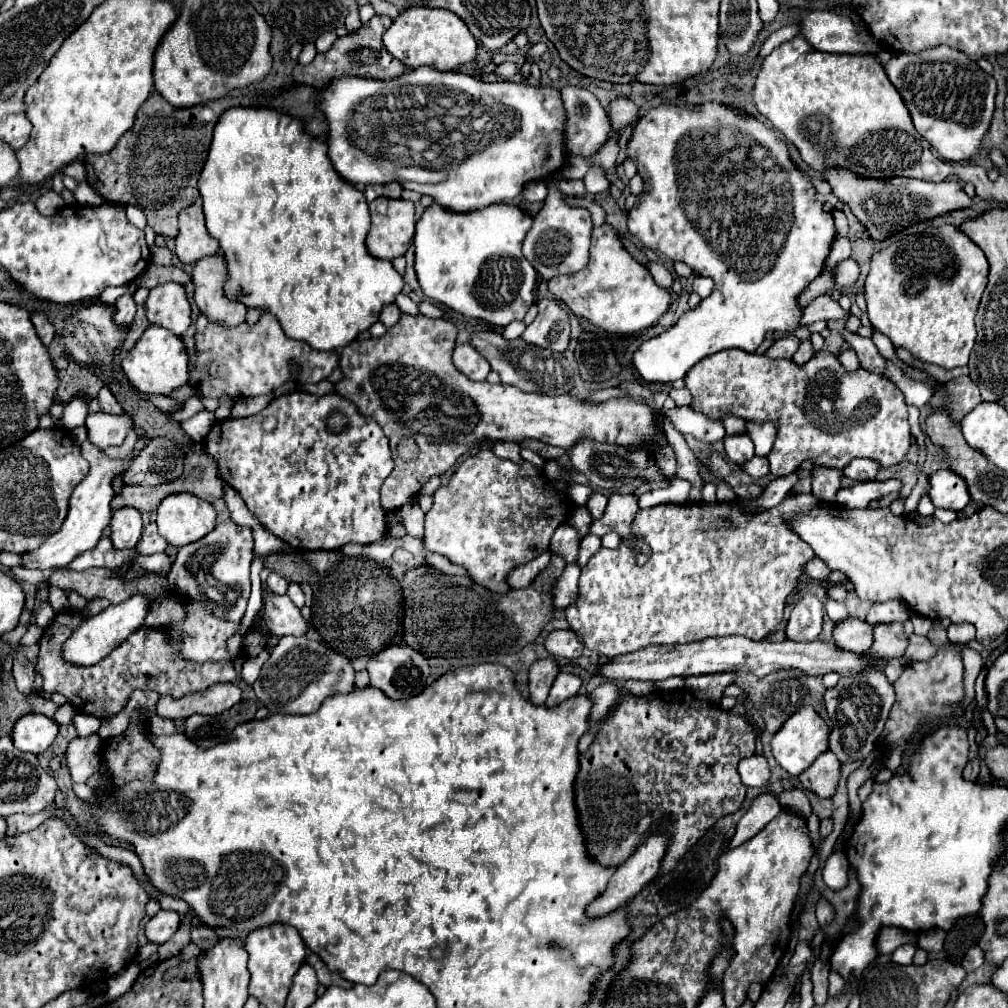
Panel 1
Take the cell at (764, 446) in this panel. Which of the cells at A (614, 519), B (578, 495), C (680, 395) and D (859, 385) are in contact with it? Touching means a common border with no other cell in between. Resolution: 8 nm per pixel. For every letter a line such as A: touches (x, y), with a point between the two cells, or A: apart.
A: apart
B: apart
C: apart
D: touches (776, 430)

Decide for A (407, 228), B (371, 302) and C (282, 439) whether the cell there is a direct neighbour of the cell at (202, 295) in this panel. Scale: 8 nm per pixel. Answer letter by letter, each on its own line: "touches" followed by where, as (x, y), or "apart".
A: apart
B: touches (224, 286)
C: apart

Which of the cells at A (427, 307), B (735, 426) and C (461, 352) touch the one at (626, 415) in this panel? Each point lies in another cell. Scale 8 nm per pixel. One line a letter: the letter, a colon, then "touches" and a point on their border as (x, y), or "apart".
A: touches (430, 318)
B: apart
C: touches (460, 370)

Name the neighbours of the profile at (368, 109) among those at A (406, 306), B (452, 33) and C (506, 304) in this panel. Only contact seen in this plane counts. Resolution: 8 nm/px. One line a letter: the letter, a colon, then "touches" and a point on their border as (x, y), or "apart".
A: apart
B: touches (432, 67)
C: touches (471, 211)

